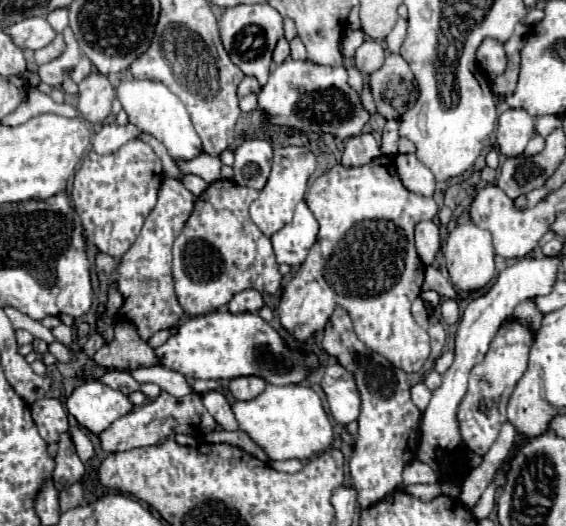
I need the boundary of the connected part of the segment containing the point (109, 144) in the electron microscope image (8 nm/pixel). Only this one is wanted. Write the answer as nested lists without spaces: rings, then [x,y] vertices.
[[[104,123],[96,135],[92,137],[92,149],[98,155],[108,155],[114,153],[116,149],[120,149],[124,143],[128,143],[130,139],[136,139],[140,135],[140,131],[134,125],[108,125]]]

